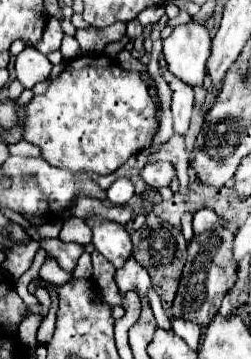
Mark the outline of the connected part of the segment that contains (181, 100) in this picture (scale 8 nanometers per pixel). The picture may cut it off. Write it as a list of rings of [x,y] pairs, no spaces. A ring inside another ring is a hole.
[[[162,70],[164,80],[170,84],[172,90],[172,116],[174,116],[174,134],[186,136],[190,128],[190,116],[192,116],[192,102],[194,102],[194,92],[190,86],[184,82],[178,82],[168,70]]]

